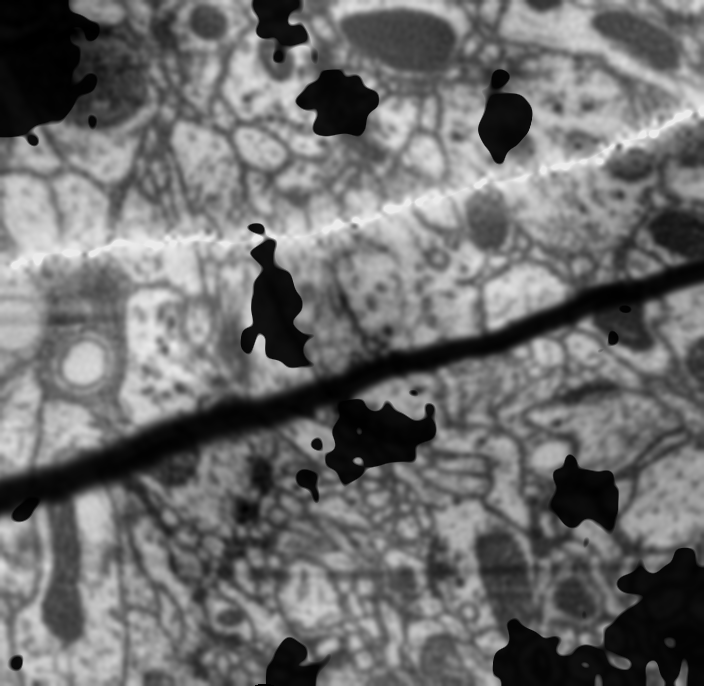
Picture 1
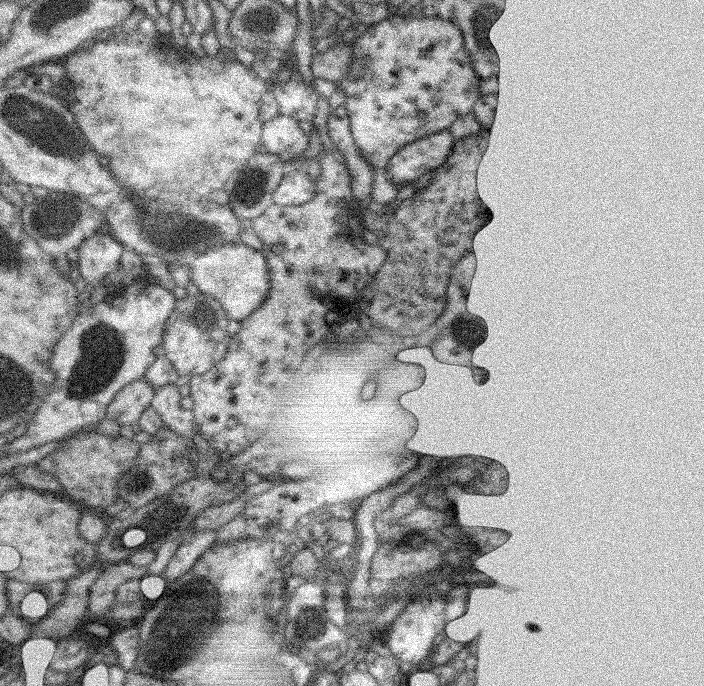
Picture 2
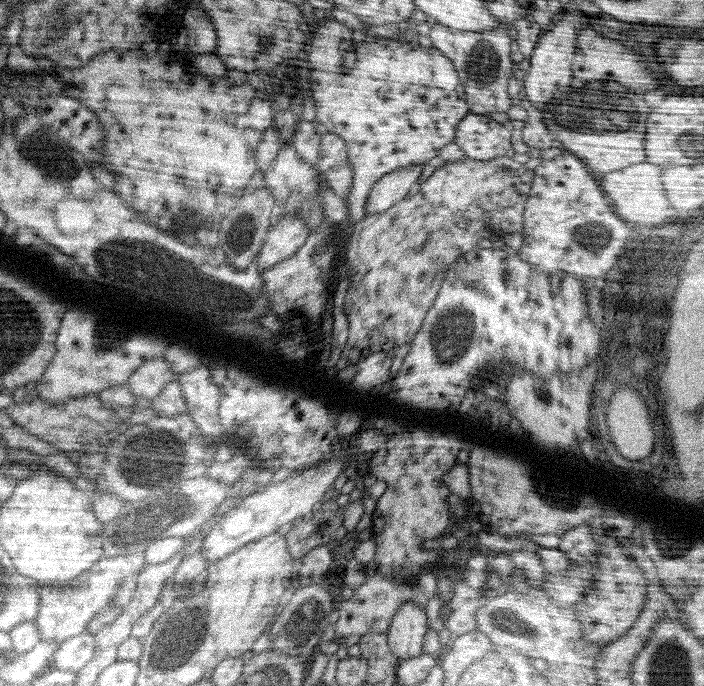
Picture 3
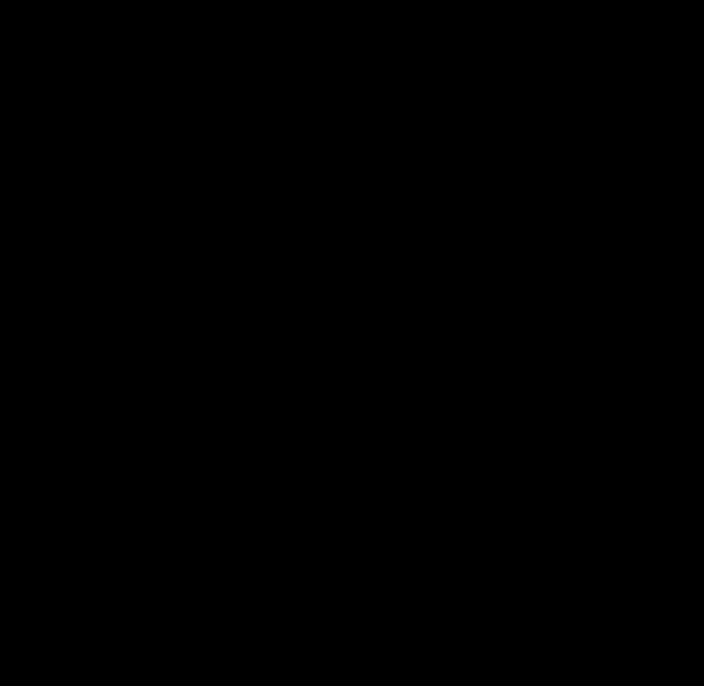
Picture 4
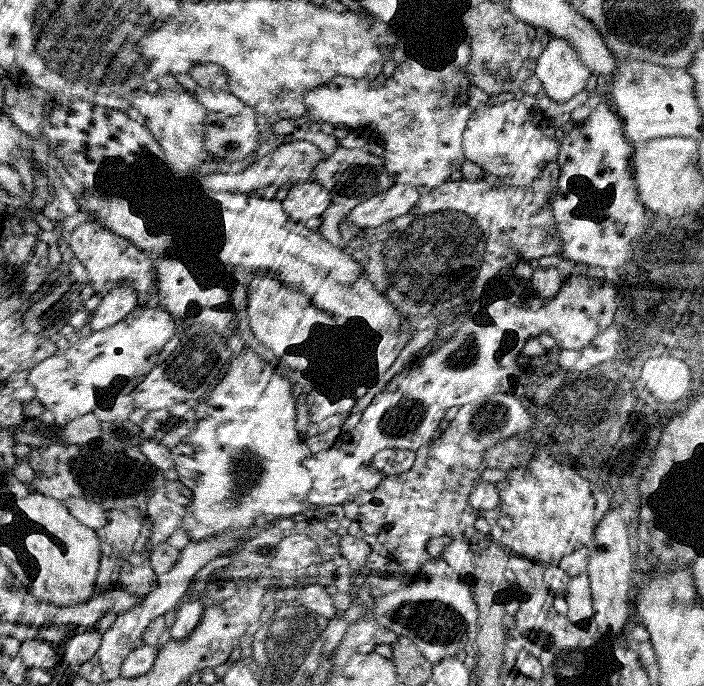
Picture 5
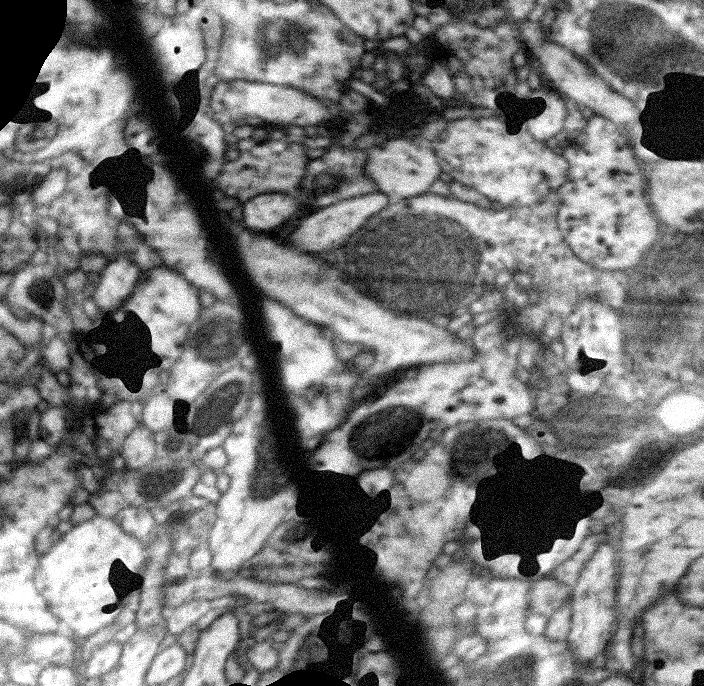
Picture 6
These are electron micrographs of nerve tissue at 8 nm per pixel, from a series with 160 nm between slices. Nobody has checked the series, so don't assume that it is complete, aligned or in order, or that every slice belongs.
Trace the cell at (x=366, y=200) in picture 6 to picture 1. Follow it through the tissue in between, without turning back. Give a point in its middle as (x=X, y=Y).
(x=258, y=149)

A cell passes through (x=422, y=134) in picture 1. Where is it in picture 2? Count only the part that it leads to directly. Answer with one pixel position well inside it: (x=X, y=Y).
(x=280, y=135)

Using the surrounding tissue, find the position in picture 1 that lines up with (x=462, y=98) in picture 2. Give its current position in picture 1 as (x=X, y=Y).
(x=232, y=103)

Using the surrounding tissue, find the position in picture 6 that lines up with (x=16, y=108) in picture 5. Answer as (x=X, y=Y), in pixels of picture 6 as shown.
(x=97, y=70)

